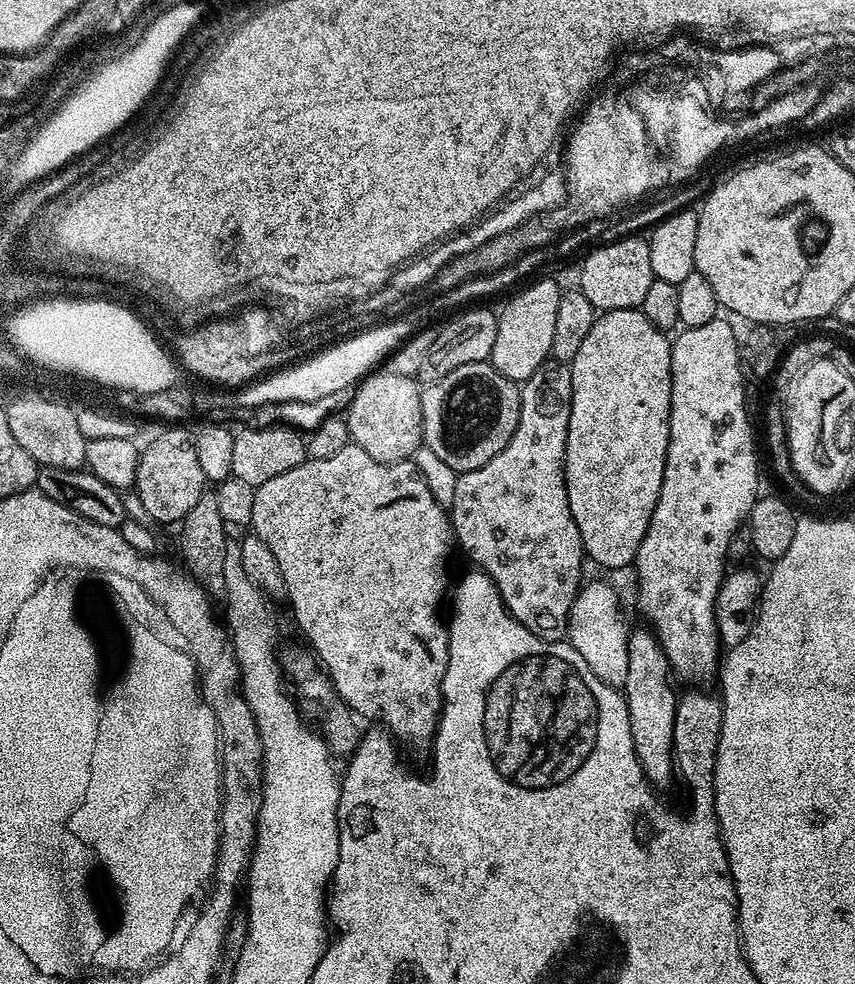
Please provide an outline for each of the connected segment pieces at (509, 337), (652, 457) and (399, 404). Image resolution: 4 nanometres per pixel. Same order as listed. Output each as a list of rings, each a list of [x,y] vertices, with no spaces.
[[[533,279],[529,288],[521,287],[516,297],[505,306],[499,309],[496,321],[498,322],[498,338],[494,338],[494,350],[490,362],[506,378],[517,382],[523,382],[538,370],[552,355],[552,343],[554,342],[554,322],[558,322],[558,302],[562,289],[556,284],[555,279],[548,280]]]
[[[640,308],[600,312],[594,326],[590,326],[590,334],[582,338],[582,346],[578,354],[574,354],[574,358],[570,361],[572,405],[564,455],[566,498],[570,502],[570,514],[574,514],[574,526],[578,526],[578,534],[584,543],[585,557],[591,563],[593,560],[604,568],[624,568],[627,564],[629,567],[635,561],[638,546],[642,546],[642,538],[646,538],[646,530],[650,526],[650,518],[654,514],[658,494],[662,490],[662,474],[666,470],[666,450],[670,442],[670,394],[672,393],[672,340],[664,336],[667,336],[665,329],[656,328],[654,322],[650,322],[650,318],[646,318],[646,314]]]
[[[376,370],[363,377],[355,385],[353,400],[349,402],[346,409],[348,435],[351,443],[357,444],[362,450],[366,450],[366,454],[370,454],[370,458],[383,464],[412,460],[418,449],[424,444],[421,391],[421,385],[413,377],[394,374],[387,370]]]

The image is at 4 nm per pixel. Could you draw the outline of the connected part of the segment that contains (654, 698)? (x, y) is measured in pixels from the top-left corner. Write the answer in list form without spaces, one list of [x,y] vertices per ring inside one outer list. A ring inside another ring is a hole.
[[[646,626],[629,631],[627,642],[627,672],[623,686],[624,698],[627,702],[630,718],[630,734],[634,738],[634,750],[638,754],[638,762],[642,766],[644,776],[649,784],[659,786],[674,776],[674,722],[676,721],[677,693],[670,686],[672,671],[668,664],[668,656],[662,650],[655,633]]]

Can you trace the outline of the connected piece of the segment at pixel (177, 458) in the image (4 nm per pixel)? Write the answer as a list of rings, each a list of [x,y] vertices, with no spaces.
[[[168,428],[165,432],[158,433],[148,445],[143,445],[134,491],[138,498],[142,498],[146,514],[150,514],[157,525],[175,525],[189,514],[206,491],[206,481],[202,466],[198,463],[198,450],[191,431]]]

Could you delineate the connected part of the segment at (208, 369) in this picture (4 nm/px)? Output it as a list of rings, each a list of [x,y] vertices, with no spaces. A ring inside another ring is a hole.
[[[248,306],[235,318],[210,320],[180,334],[176,340],[176,350],[174,349],[179,367],[183,371],[185,368],[190,375],[197,376],[200,382],[206,382],[210,376],[236,376],[236,380],[247,385],[244,376],[248,376],[248,364],[244,364],[245,360],[260,356],[264,344],[268,344],[268,340],[272,340],[272,335],[278,331],[277,325],[272,324],[271,314],[264,308],[267,307]]]

